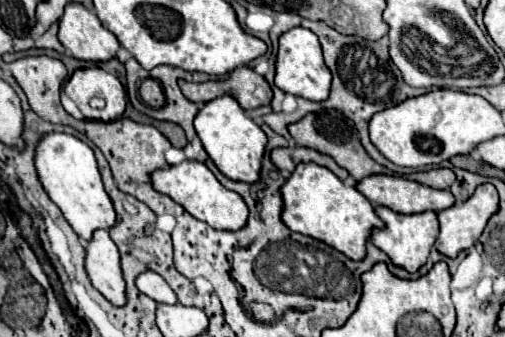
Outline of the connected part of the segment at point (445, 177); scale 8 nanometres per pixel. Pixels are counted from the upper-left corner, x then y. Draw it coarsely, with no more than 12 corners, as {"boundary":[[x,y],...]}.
{"boundary":[[451,168],[423,172],[423,184],[431,188],[449,188],[455,182]]}

